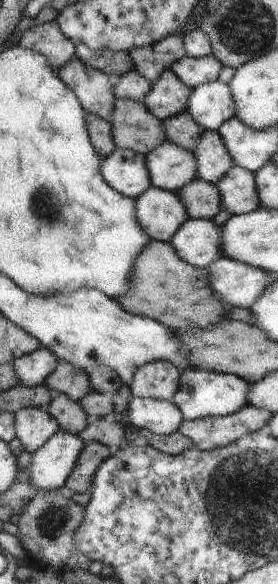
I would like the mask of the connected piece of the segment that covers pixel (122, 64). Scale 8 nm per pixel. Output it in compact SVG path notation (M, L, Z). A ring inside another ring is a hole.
M76 44L78 57L91 68L101 70L111 75L123 76L129 72L137 71L137 64L133 54L126 52L115 52L111 48L93 50L87 44Z

